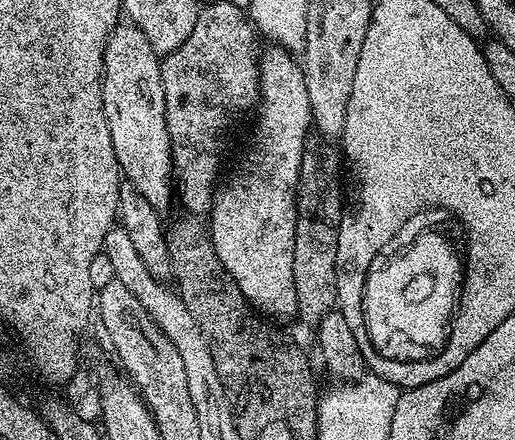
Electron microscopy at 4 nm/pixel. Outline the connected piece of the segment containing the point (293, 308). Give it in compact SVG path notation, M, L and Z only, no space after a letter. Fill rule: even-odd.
M264 47L259 57L259 129L255 132L255 141L240 158L239 165L228 176L226 173L216 187L215 196L211 199L209 231L217 258L221 258L221 266L229 270L251 307L264 317L280 322L294 321L299 315L297 290L293 282L293 242L295 223L299 217L299 211L295 208L295 191L299 188L301 158L308 147L307 131L310 133L313 125L302 63L286 48L271 47L275 48Z

